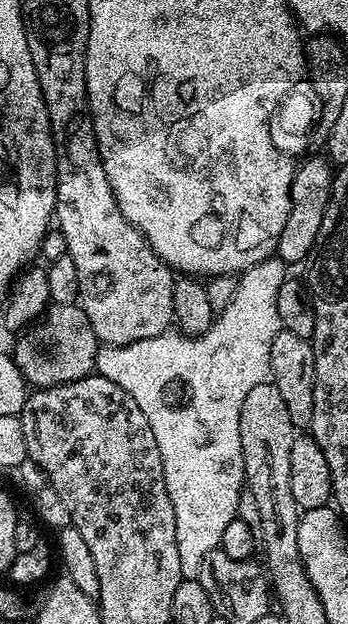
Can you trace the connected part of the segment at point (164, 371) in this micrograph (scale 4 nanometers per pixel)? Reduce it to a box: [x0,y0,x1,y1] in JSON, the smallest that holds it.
[94,255,288,577]

